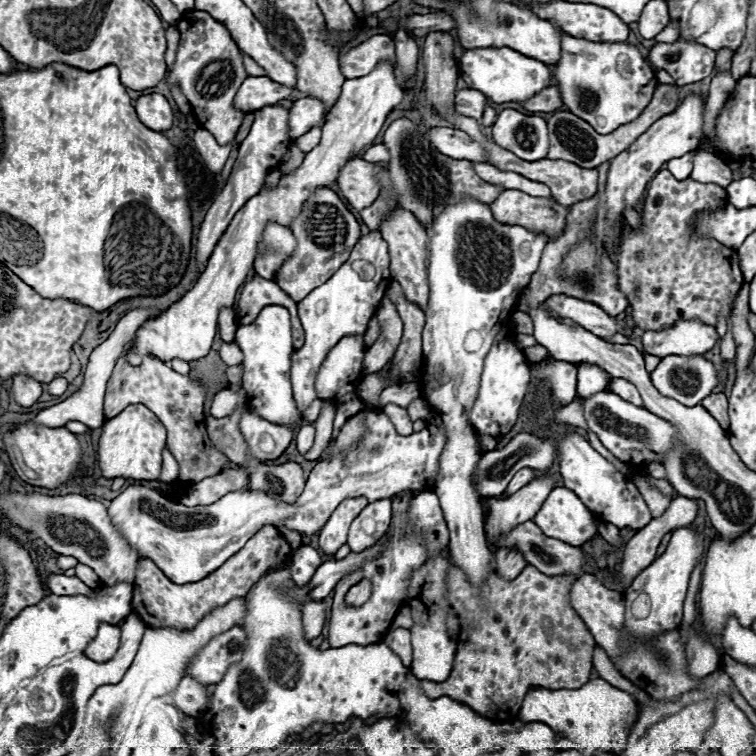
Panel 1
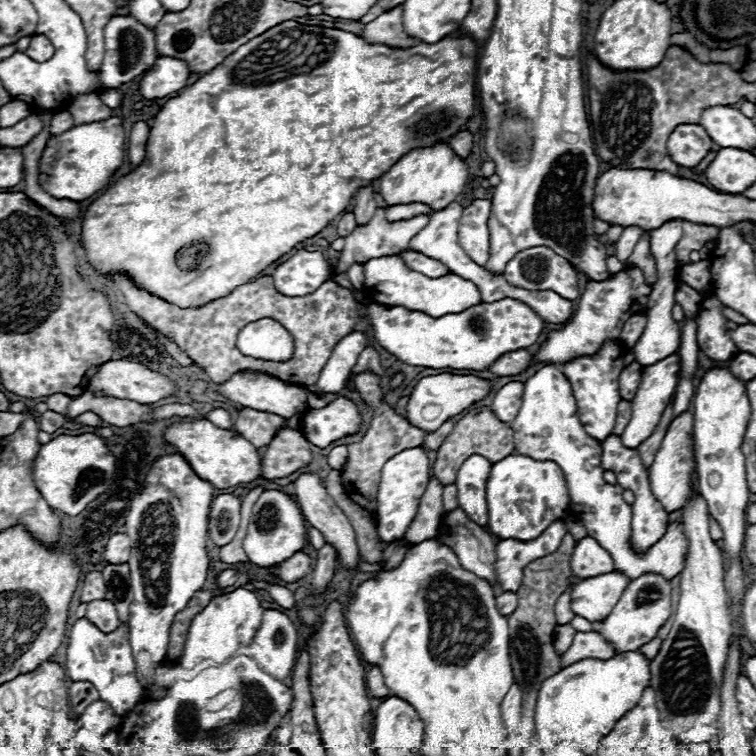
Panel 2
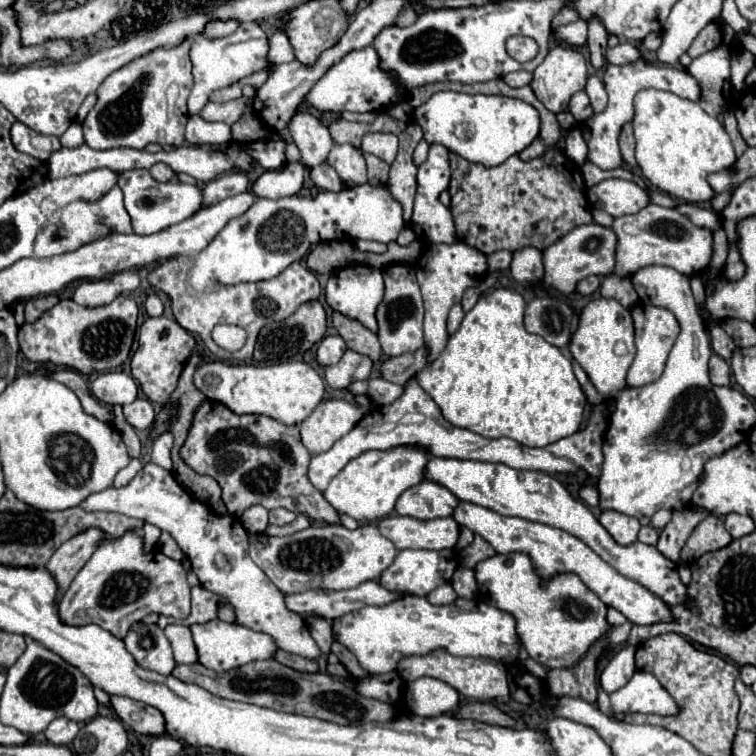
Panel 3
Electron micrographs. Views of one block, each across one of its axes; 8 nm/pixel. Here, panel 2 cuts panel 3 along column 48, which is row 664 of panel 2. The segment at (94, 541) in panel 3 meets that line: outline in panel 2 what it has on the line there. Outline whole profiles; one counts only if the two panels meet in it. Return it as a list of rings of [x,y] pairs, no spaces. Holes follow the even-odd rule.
[[[578,632],[572,646],[560,656],[560,664],[566,668],[574,662],[580,662],[584,658],[598,658],[608,660],[614,656],[612,646],[598,634],[598,632]]]

